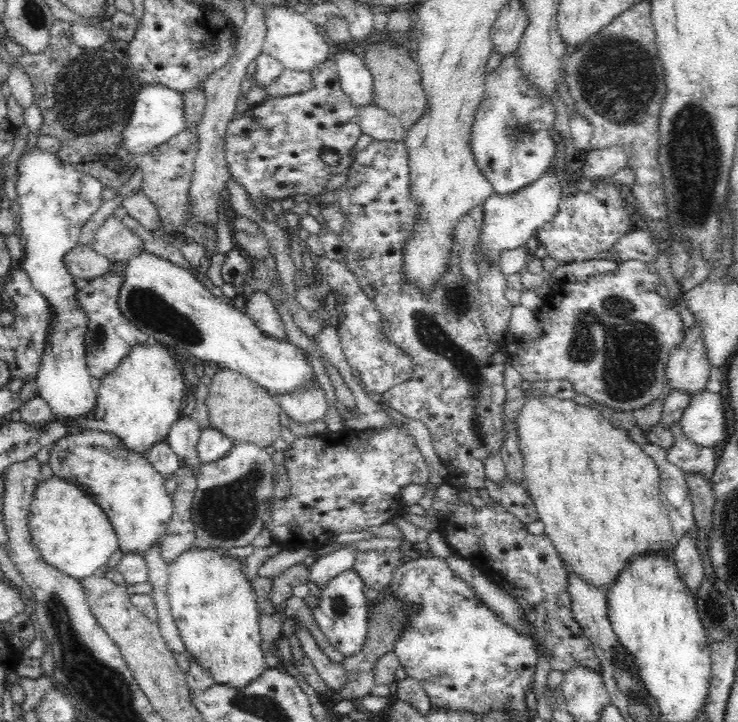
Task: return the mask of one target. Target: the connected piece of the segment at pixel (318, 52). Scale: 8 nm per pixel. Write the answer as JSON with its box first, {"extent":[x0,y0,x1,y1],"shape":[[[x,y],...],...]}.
{"extent":[262,3,333,72],"shape":[[[272,3],[264,11],[268,32],[262,53],[276,58],[284,69],[311,72],[316,66],[331,59],[333,45],[318,32],[306,15],[298,13],[294,7]]]}

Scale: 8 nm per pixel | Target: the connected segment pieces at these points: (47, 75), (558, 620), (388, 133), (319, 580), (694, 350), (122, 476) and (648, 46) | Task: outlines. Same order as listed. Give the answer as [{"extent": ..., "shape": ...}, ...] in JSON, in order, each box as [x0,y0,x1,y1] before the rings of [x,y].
[{"extent":[3,20,144,190],"shape":[[[56,20],[50,30],[48,49],[37,57],[32,58],[32,55],[12,37],[8,37],[8,34],[5,35],[3,43],[8,54],[14,61],[18,61],[22,68],[26,68],[32,62],[40,64],[40,68],[30,68],[28,77],[34,86],[35,104],[44,117],[41,134],[54,136],[61,142],[61,148],[57,152],[58,158],[62,163],[76,166],[79,172],[100,179],[104,186],[118,190],[123,183],[128,182],[140,163],[140,158],[136,154],[130,154],[121,147],[121,134],[132,116],[130,114],[132,102],[136,100],[144,85],[132,68],[124,66],[124,62],[116,59],[113,50],[108,46],[101,48],[100,51],[94,51],[84,50],[74,44],[70,26],[72,23]]]},{"extent":[431,482,602,673],"shape":[[[443,482],[436,488],[431,513],[441,519],[438,531],[450,545],[451,553],[472,561],[500,589],[516,599],[525,620],[535,630],[536,645],[550,653],[551,670],[566,673],[576,666],[585,666],[594,672],[601,672],[602,665],[593,643],[572,615],[568,574],[550,538],[544,533],[530,534],[527,525],[500,504],[475,508],[458,499],[459,489],[456,487]]]},{"extent":[358,104,407,141],"shape":[[[376,104],[358,108],[358,115],[362,134],[373,139],[405,141],[407,130],[398,118]]]},{"extent":[307,546,360,589],"shape":[[[344,546],[332,554],[319,557],[309,562],[307,585],[318,584],[322,589],[336,576],[353,569],[360,550],[354,546]]]},{"extent":[665,324,712,396],"shape":[[[697,324],[685,330],[684,340],[670,353],[665,368],[665,379],[671,392],[679,390],[690,396],[705,390],[712,370],[701,335],[701,326]]]},{"extent":[49,429,173,555],"shape":[[[88,429],[62,436],[60,440],[55,441],[49,455],[49,465],[55,476],[78,485],[88,498],[93,498],[94,502],[100,506],[116,531],[119,550],[122,553],[142,555],[151,550],[152,546],[160,544],[173,516],[173,501],[164,487],[163,476],[150,464],[144,454],[128,451],[113,434],[100,432],[98,429]]]},{"extent":[563,1,669,222],"shape":[[[638,1],[563,60],[564,78],[575,110],[593,126],[590,148],[625,148],[628,153],[626,167],[633,169],[635,174],[635,183],[630,188],[633,194],[631,205],[638,216],[649,222],[666,218],[669,213],[658,161],[660,143],[657,134],[657,120],[668,89],[658,58],[655,32],[650,1]]]}]

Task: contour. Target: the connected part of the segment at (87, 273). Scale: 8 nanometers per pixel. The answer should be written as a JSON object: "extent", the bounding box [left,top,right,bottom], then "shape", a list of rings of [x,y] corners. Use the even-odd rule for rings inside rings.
{"extent":[63,244,113,279],"shape":[[[77,244],[69,250],[63,258],[66,268],[73,278],[93,279],[108,273],[113,262],[105,256],[98,254],[89,244]]]}

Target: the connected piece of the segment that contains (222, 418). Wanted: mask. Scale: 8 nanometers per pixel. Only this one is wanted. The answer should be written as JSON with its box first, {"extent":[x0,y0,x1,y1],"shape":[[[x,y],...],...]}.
{"extent":[205,370,281,449],"shape":[[[220,370],[211,382],[212,386],[209,386],[205,404],[212,428],[227,436],[233,444],[252,442],[264,449],[280,438],[281,406],[265,388],[256,384],[251,378],[233,370]]]}

